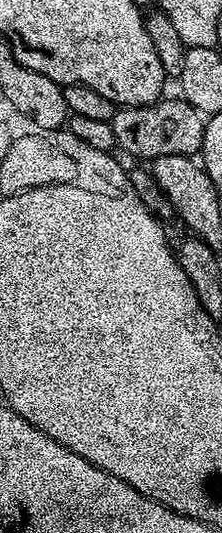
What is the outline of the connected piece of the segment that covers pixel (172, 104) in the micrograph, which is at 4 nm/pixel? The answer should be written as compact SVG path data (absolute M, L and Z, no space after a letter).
M163 97L143 107L118 107L109 123L112 133L116 133L117 146L123 147L134 159L152 161L169 155L194 157L202 149L203 116L181 97Z

